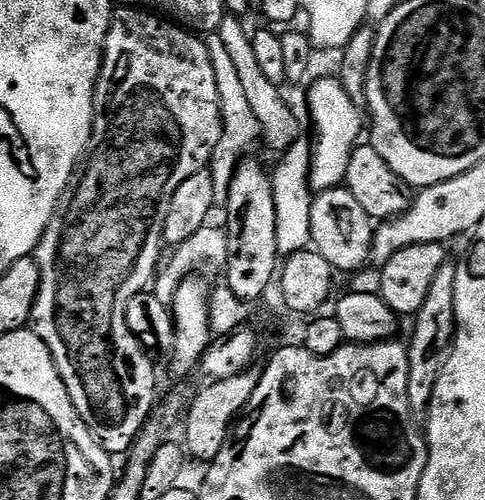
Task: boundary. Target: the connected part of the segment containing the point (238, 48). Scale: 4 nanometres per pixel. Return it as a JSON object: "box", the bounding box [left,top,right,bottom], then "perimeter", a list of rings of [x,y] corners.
{"box":[218,16,301,152],"perimeter":[[[226,16],[222,20],[218,33],[222,45],[226,48],[226,52],[234,63],[234,68],[238,72],[240,83],[250,104],[250,112],[254,112],[254,120],[258,120],[263,145],[268,145],[270,149],[276,150],[275,152],[283,152],[293,142],[301,141],[300,122],[296,119],[291,104],[284,99],[285,91],[279,86],[270,84],[270,79],[262,73],[262,67],[259,66],[254,53],[252,34],[244,31],[244,24],[239,18]]]}

